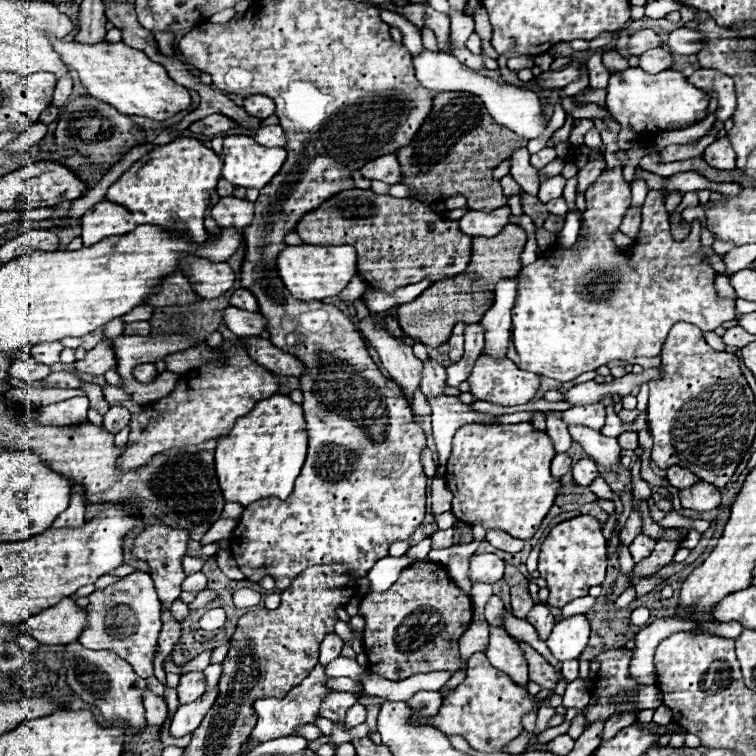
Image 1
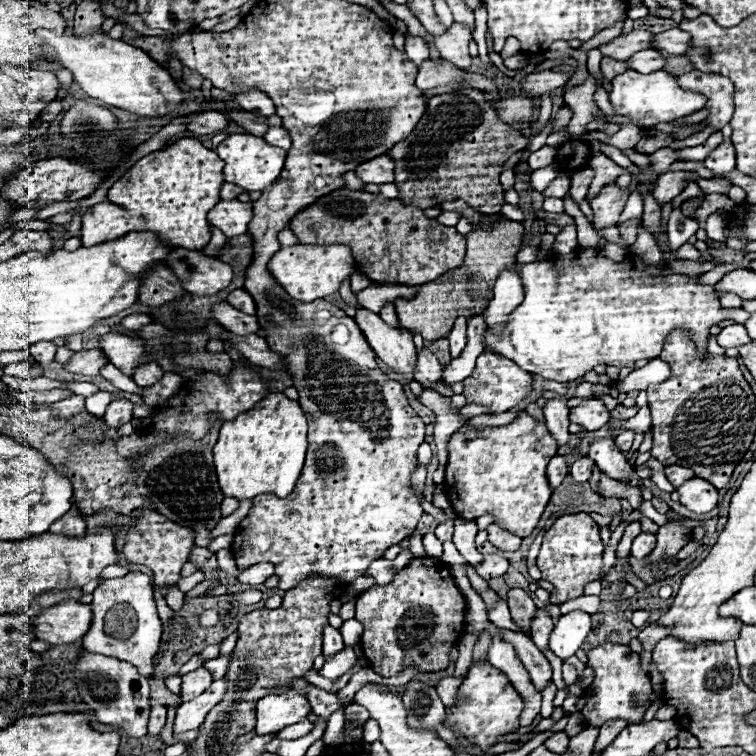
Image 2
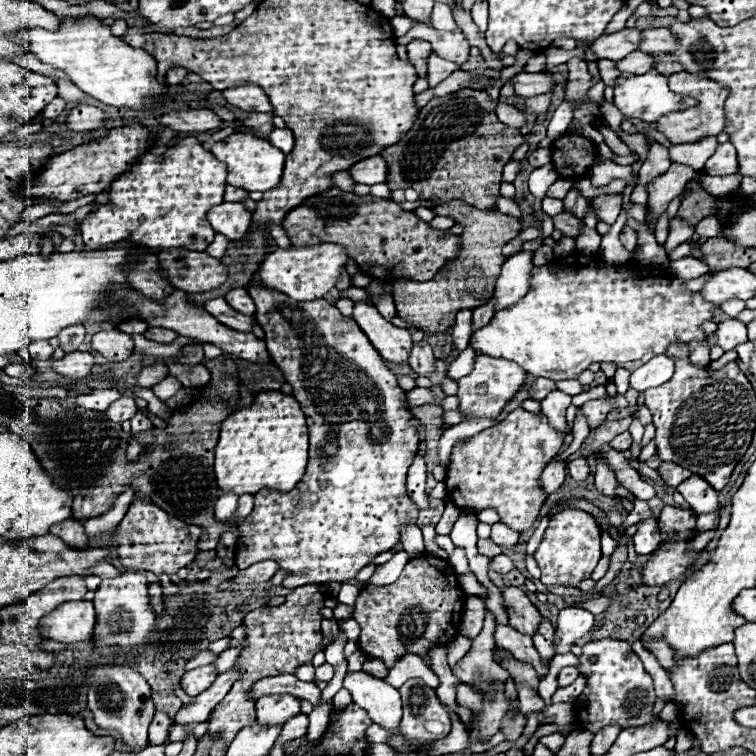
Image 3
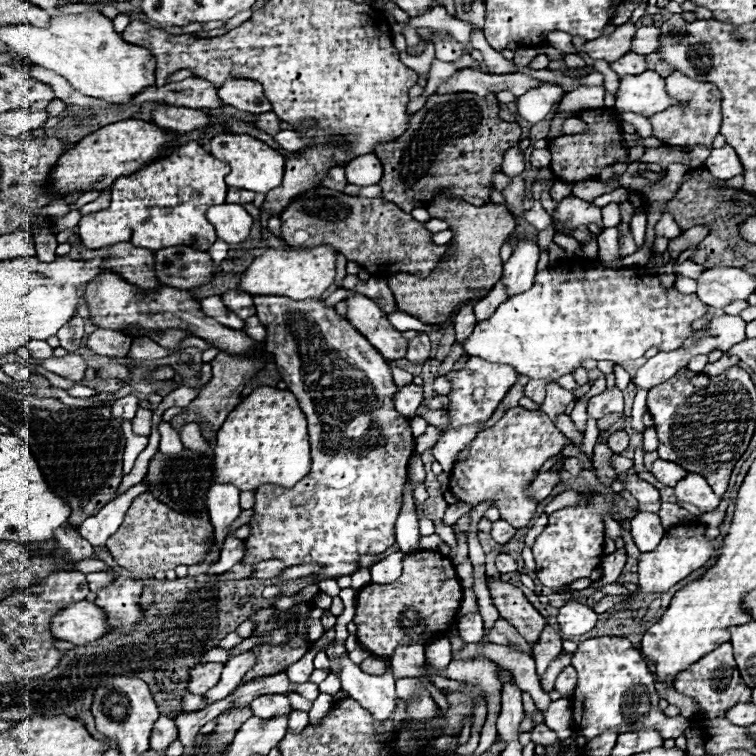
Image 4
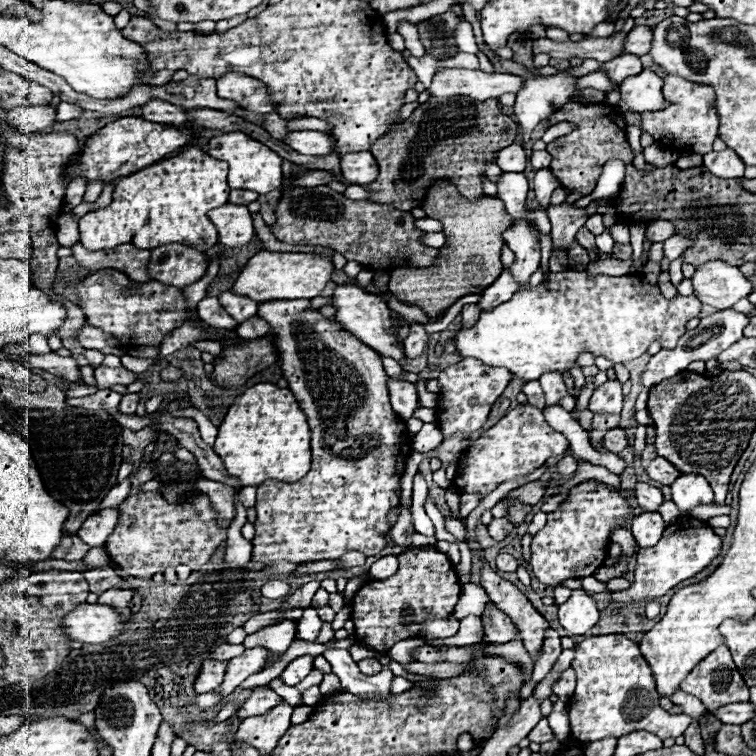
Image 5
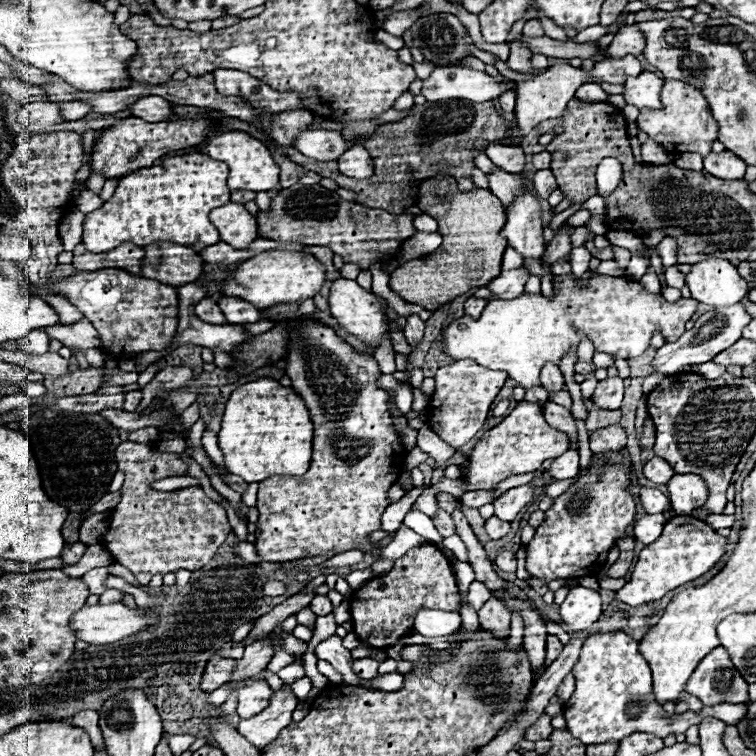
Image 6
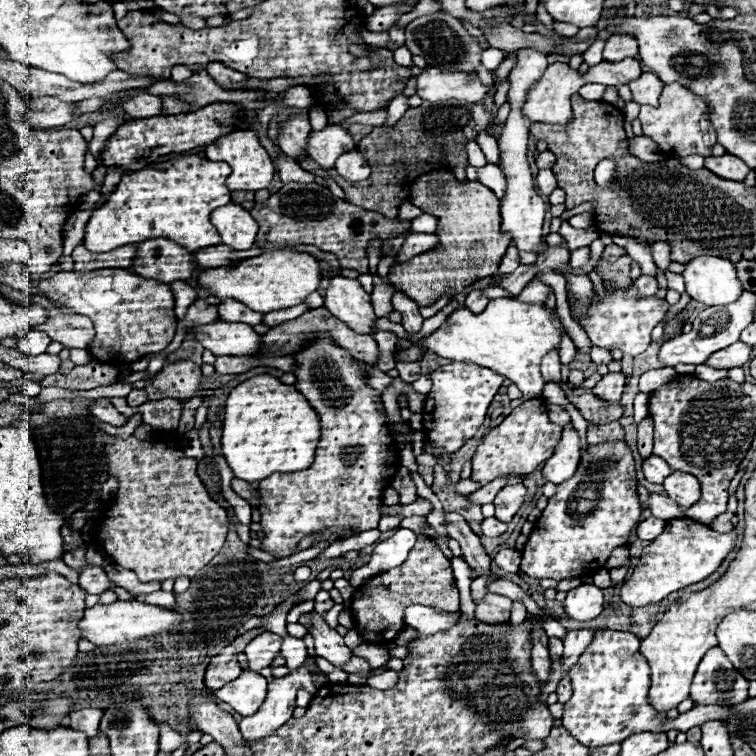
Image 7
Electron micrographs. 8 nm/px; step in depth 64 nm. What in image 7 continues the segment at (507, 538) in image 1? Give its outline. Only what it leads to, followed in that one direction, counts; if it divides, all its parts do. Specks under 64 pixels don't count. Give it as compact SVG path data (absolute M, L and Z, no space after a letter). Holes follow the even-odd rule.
M484 518L484 522L482 522L482 532L484 532L484 536L490 536L490 538L504 534L506 528L508 528L508 526L502 524L502 522L496 520L496 518Z

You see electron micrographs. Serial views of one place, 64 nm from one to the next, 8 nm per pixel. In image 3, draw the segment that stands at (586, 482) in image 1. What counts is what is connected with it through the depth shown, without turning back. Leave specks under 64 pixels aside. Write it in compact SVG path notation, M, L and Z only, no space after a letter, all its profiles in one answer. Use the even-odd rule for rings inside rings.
M586 458L572 460L572 462L568 464L568 474L570 474L574 480L586 480L586 478L588 478L588 474L590 474L588 460L586 460Z

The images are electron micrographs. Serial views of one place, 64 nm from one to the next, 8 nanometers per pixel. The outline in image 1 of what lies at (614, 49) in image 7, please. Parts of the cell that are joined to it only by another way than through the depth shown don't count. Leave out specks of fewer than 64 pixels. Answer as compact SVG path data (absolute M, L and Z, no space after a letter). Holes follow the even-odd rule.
M678 28L666 38L666 46L674 54L694 54L702 50L702 36L690 28Z

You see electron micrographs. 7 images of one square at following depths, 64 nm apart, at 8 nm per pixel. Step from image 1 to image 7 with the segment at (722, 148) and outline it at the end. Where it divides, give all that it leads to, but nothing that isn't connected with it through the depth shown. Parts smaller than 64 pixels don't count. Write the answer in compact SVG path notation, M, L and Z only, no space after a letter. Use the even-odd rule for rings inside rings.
M730 154L708 156L704 160L704 168L724 180L736 180L736 182L742 182L746 178L746 174L750 172L750 168L746 164L742 164L742 160L738 160L736 156L730 156Z

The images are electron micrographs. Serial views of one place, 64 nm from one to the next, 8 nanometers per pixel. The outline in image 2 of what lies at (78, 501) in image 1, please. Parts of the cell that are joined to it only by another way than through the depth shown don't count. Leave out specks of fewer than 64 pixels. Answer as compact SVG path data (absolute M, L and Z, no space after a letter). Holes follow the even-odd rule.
M76 504L70 508L70 512L66 512L66 516L58 518L50 526L50 532L54 532L54 534L70 534L70 536L82 536L86 532L84 516L78 512Z

